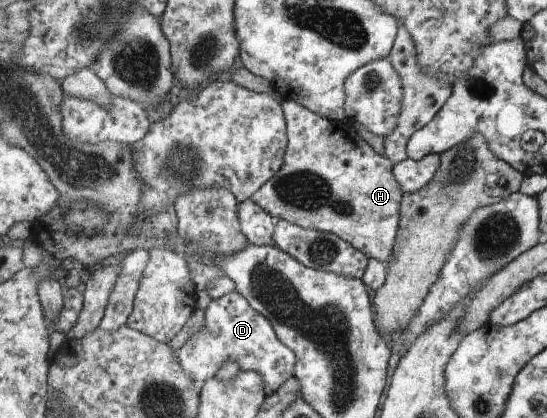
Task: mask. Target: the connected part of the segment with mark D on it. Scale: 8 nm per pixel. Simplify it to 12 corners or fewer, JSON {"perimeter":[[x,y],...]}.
{"perimeter":[[234,290],[177,352],[200,385],[229,361],[275,394],[295,352]]}

